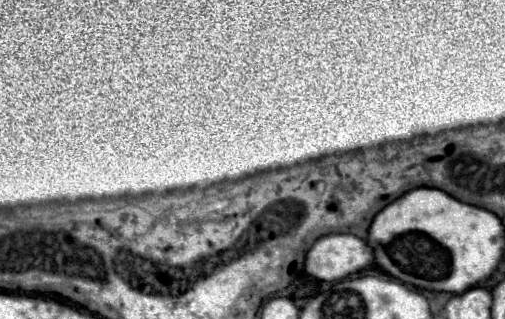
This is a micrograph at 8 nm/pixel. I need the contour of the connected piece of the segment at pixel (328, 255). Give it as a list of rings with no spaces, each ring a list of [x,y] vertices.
[[[324,235],[304,259],[304,271],[320,281],[338,281],[372,263],[372,249],[354,235]]]

